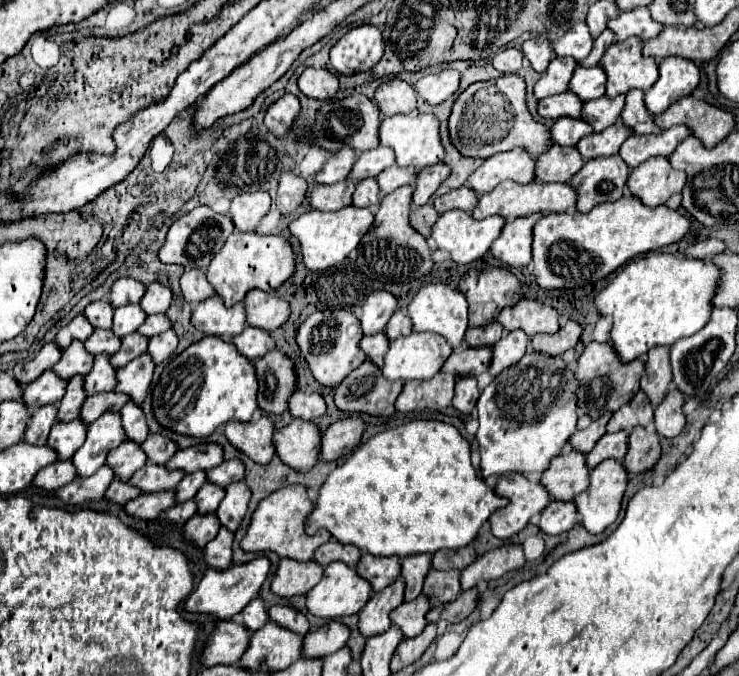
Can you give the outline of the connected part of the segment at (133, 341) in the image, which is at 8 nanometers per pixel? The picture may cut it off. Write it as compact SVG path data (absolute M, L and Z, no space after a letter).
M128 334L126 338L122 338L122 348L116 354L112 354L110 358L112 366L116 368L126 366L130 360L144 354L146 346L148 346L148 338L142 338L142 334Z

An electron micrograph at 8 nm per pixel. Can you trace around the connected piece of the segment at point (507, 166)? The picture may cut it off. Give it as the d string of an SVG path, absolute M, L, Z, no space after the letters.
M508 150L504 154L494 154L484 160L484 164L468 178L468 186L472 186L480 196L490 192L502 180L516 180L528 184L534 180L536 158L530 158L528 150Z

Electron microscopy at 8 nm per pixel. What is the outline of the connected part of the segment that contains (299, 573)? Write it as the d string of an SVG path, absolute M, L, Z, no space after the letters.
M282 558L272 582L272 590L284 598L306 594L322 580L322 570L324 568L314 560L294 562L292 558Z

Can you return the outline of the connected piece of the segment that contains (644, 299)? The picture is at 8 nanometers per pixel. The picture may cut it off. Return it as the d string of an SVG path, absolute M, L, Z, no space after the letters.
M652 252L618 268L614 280L596 294L594 302L602 316L614 318L610 342L620 360L632 362L654 346L672 346L680 338L702 330L710 320L718 280L720 270L716 264L698 258L678 258L666 252Z

